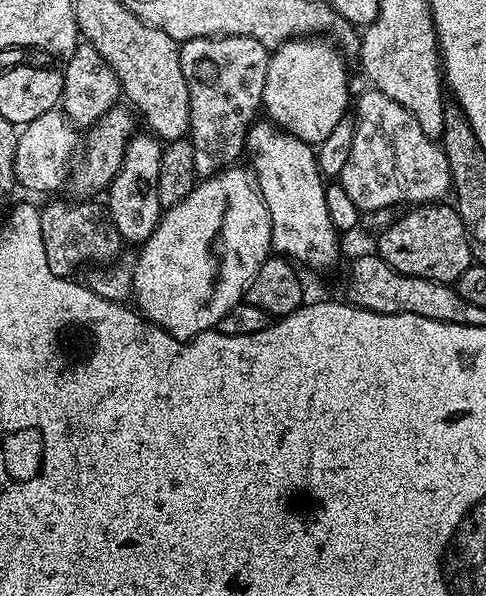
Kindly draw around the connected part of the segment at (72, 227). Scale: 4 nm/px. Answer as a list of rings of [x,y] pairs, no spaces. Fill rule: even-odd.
[[[72,201],[76,203],[48,203],[40,207],[42,245],[50,273],[75,276],[79,267],[87,263],[107,265],[117,258],[122,240],[107,206],[100,201]]]

